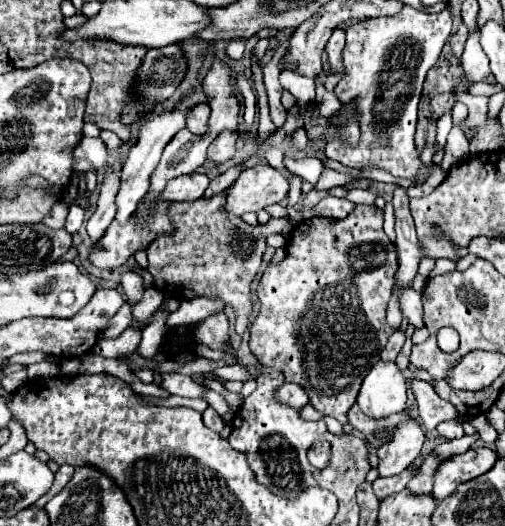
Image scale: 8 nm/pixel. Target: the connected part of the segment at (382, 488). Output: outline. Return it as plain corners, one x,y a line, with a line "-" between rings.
411,464
409,468
405,468
405,470
403,470
401,474
397,474
397,476
389,476
389,478
379,476
379,478
373,482
373,492
375,492
375,496
377,496
379,500
383,500
385,496
391,496
391,494
401,492
401,490
405,488
405,484
407,484
413,476
417,476
417,474
419,474
419,466

